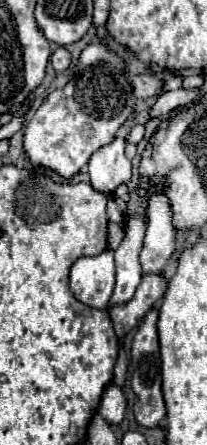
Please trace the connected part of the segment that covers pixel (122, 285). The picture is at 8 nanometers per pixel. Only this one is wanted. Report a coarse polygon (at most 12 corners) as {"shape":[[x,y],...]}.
{"shape":[[142,216],[126,224],[116,250],[116,286],[110,306],[132,300],[140,280]]}

